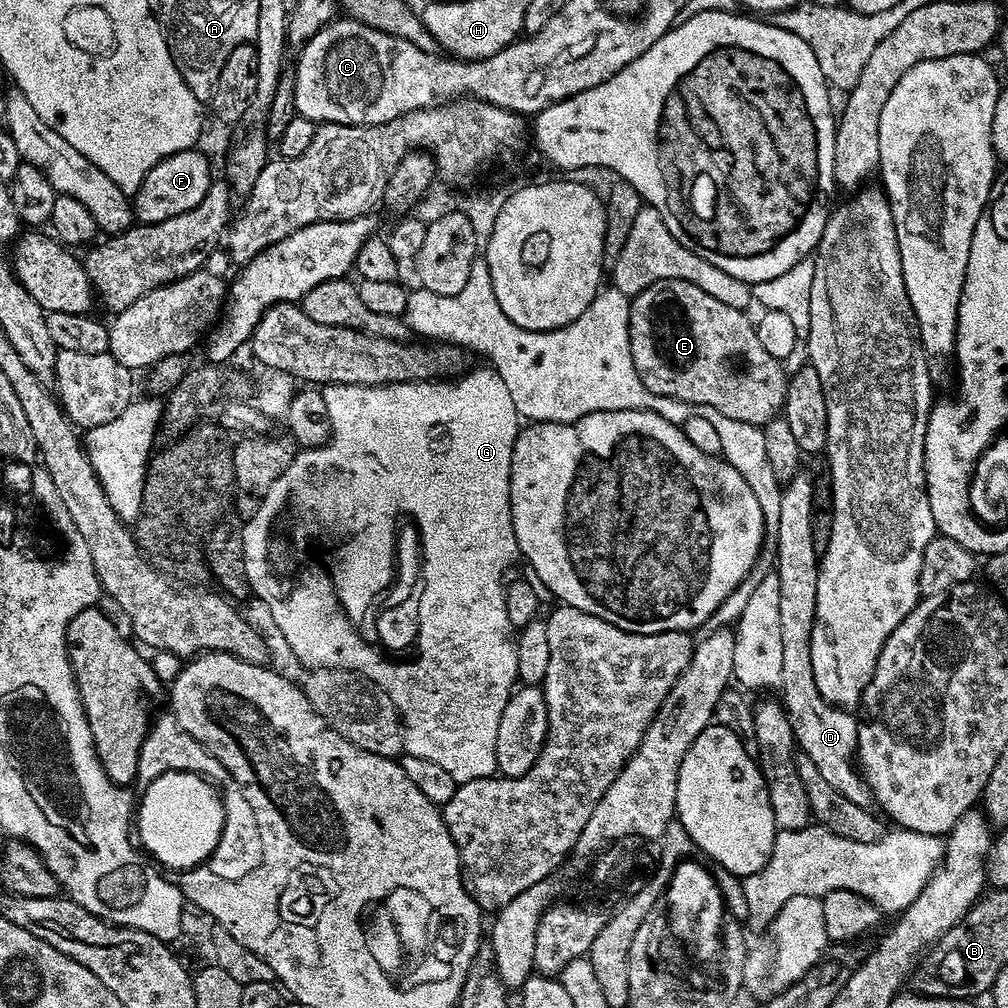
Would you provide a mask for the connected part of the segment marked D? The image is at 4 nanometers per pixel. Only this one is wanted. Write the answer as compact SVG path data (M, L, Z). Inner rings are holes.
M798 474L783 489L781 498L781 518L774 529L776 535L776 568L780 577L780 621L782 622L782 682L779 691L784 692L782 703L791 718L792 732L795 734L796 745L799 751L810 758L816 765L820 775L827 783L848 798L854 804L869 809L873 805L872 792L863 780L859 769L854 765L857 746L857 730L859 721L852 716L851 711L837 708L832 705L818 690L818 686L812 677L812 658L810 648L812 646L812 629L816 622L816 595L818 594L818 574L820 573L821 553L816 552L816 532L812 529L812 484Z

